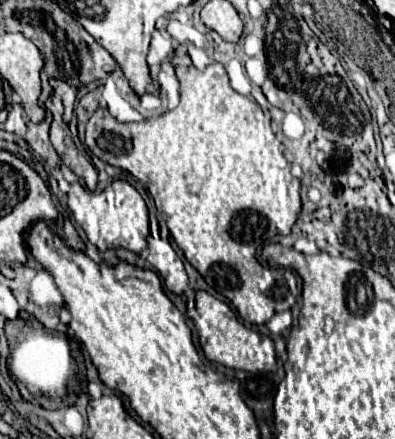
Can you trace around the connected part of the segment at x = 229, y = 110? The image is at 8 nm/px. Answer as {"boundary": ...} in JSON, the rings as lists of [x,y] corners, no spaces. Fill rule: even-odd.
{"boundary":[[[188,55],[174,57],[171,64],[180,82],[180,102],[175,110],[139,124],[121,124],[107,110],[99,108],[87,122],[85,144],[99,160],[131,172],[147,186],[157,211],[165,216],[169,232],[189,264],[211,288],[235,306],[245,322],[261,326],[275,314],[275,302],[262,291],[274,285],[275,272],[257,261],[259,268],[253,278],[247,260],[255,258],[253,254],[267,238],[271,240],[291,232],[301,212],[299,180],[291,176],[291,164],[283,156],[281,146],[275,144],[275,134],[267,128],[259,104],[231,88],[221,64],[209,64],[205,70],[197,70]]]}

